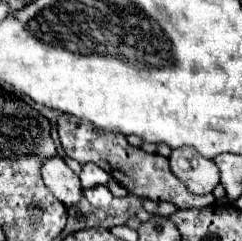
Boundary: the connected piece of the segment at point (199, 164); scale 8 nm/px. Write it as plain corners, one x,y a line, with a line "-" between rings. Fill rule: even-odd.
174,149
170,155
170,169
188,187
188,191
196,195
210,193
220,183
216,163
194,149

